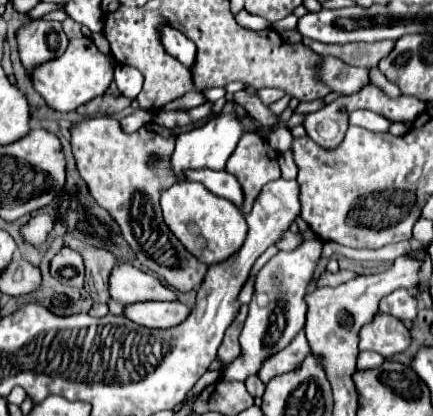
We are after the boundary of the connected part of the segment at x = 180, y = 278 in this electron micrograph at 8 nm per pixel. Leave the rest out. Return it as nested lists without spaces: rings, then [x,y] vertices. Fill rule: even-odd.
[[[108,115],[78,121],[70,129],[70,143],[78,171],[96,203],[116,219],[124,239],[134,249],[136,259],[150,271],[162,275],[172,289],[186,293],[200,287],[208,267],[196,261],[196,257],[182,247],[162,219],[158,203],[160,193],[176,183],[172,173],[166,169],[166,161],[174,151],[174,141],[176,135],[158,123],[146,123],[138,133],[124,133],[120,123]],[[152,153],[160,155],[162,163],[158,169],[148,167],[148,155]]]

